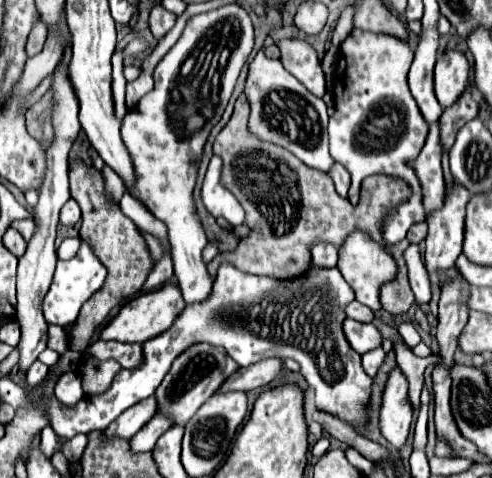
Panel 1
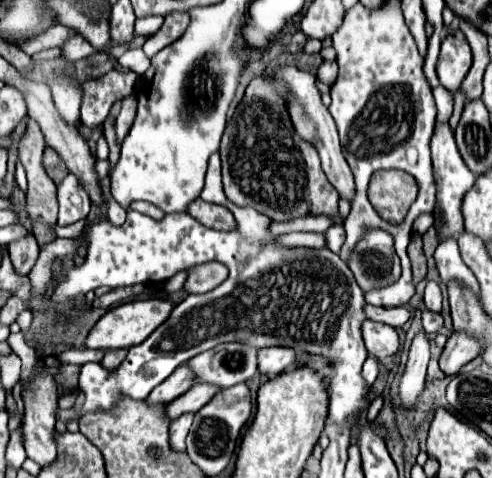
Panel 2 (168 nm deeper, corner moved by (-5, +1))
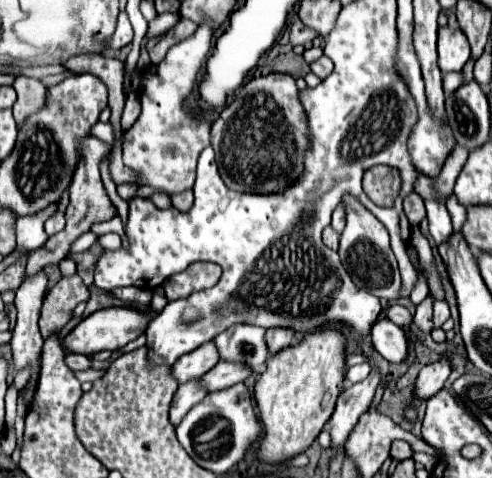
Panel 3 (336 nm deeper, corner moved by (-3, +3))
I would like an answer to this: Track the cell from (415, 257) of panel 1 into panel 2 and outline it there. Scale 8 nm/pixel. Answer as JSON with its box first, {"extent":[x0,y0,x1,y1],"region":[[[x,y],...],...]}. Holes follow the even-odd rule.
{"extent":[424,283,442,313],"region":[[[428,283],[426,285],[426,291],[424,291],[424,303],[430,311],[436,311],[440,313],[440,307],[442,307],[442,295],[440,295],[440,287],[438,283]]]}

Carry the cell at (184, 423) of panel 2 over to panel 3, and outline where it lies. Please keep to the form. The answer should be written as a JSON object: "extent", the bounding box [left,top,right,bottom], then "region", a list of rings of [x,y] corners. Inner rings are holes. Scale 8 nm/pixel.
{"extent":[170,377,206,425],"region":[[[200,377],[194,381],[186,381],[186,385],[178,387],[172,407],[170,407],[172,425],[178,425],[182,421],[182,417],[190,411],[190,407],[200,403],[202,397],[206,397],[206,389],[202,389],[202,385],[198,385],[198,381],[200,381]]]}

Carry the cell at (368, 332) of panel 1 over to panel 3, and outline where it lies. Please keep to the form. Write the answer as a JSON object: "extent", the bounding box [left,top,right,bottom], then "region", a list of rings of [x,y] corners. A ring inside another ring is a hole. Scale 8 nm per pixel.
{"extent":[372,319,408,363],"region":[[[382,319],[374,323],[372,343],[374,343],[374,349],[390,363],[402,363],[408,357],[406,333],[390,319]]]}

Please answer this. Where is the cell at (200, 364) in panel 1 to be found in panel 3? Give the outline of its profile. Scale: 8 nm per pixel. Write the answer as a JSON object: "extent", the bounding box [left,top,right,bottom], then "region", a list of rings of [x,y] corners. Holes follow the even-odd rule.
{"extent":[214,325,268,367],"region":[[[232,325],[226,333],[220,333],[214,343],[222,359],[258,367],[268,359],[264,333],[266,329],[258,325]]]}

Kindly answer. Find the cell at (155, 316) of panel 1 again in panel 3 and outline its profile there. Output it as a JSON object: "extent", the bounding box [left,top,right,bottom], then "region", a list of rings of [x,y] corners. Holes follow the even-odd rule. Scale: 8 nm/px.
{"extent":[64,307,150,355],"region":[[[110,307],[110,309],[100,309],[96,313],[92,313],[90,317],[82,319],[66,337],[64,337],[64,347],[66,353],[80,353],[80,355],[94,355],[98,351],[116,351],[122,349],[126,343],[134,341],[138,335],[142,335],[148,327],[150,317],[134,311],[134,309],[126,309],[126,307]]]}

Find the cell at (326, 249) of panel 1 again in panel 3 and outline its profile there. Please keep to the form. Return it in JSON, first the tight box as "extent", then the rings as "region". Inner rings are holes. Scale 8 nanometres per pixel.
{"extent":[332,203,346,233],"region":[[[340,203],[336,209],[334,209],[334,215],[332,215],[332,227],[342,233],[344,231],[344,221],[346,221],[346,211],[344,211],[344,203]]]}

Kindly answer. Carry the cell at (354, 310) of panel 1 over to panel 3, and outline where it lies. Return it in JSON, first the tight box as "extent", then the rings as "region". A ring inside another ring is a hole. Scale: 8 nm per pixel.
{"extent":[386,303,414,327],"region":[[[394,303],[394,305],[388,307],[386,317],[388,317],[390,321],[394,321],[396,325],[400,325],[400,327],[408,327],[408,325],[412,325],[412,321],[414,321],[414,315],[412,315],[406,307],[402,307],[402,305],[398,305],[398,303]]]}

